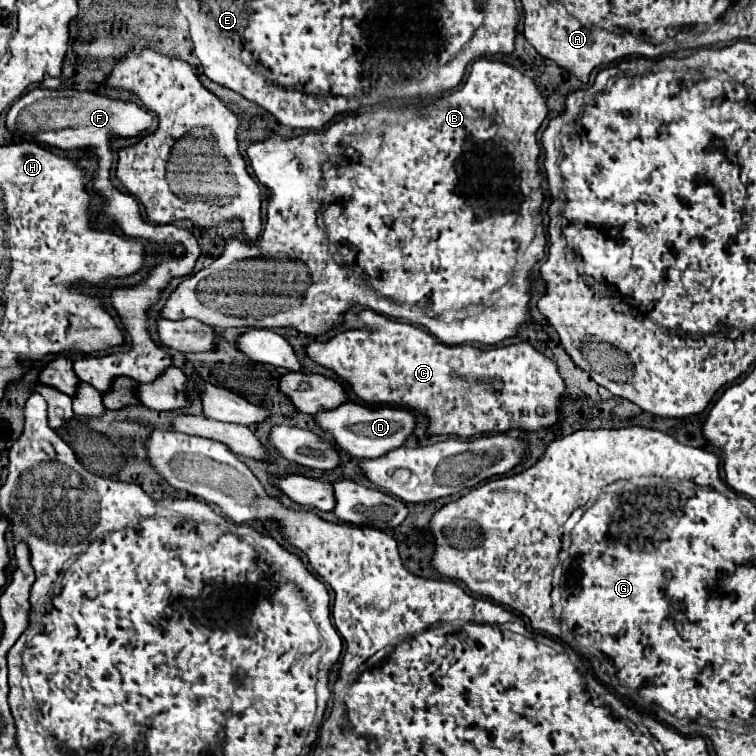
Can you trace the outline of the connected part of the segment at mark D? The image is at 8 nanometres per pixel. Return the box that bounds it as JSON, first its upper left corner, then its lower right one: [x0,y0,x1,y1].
[314,402,416,458]

